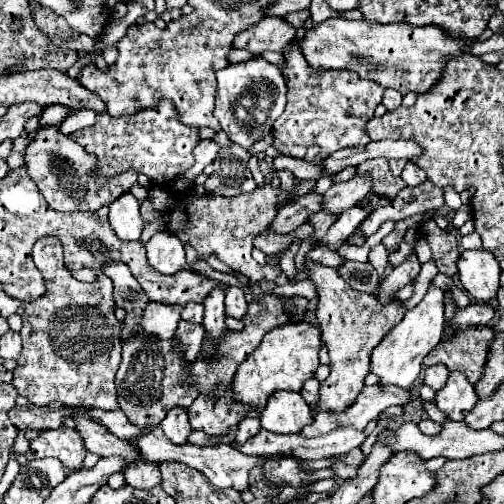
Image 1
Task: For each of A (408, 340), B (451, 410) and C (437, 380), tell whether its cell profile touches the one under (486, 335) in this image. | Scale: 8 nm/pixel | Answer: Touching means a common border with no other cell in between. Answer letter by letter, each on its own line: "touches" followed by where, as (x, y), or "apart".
A: touches (437, 345)
B: touches (465, 376)
C: touches (442, 367)

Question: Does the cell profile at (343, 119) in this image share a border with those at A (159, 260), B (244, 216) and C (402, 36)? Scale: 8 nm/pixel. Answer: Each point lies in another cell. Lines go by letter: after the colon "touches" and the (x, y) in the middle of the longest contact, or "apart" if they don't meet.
A: apart
B: apart
C: touches (336, 69)

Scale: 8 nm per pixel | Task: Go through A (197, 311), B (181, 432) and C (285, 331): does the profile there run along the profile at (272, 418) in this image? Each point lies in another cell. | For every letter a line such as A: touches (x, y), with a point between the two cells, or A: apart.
A: apart
B: apart
C: touches (277, 391)

